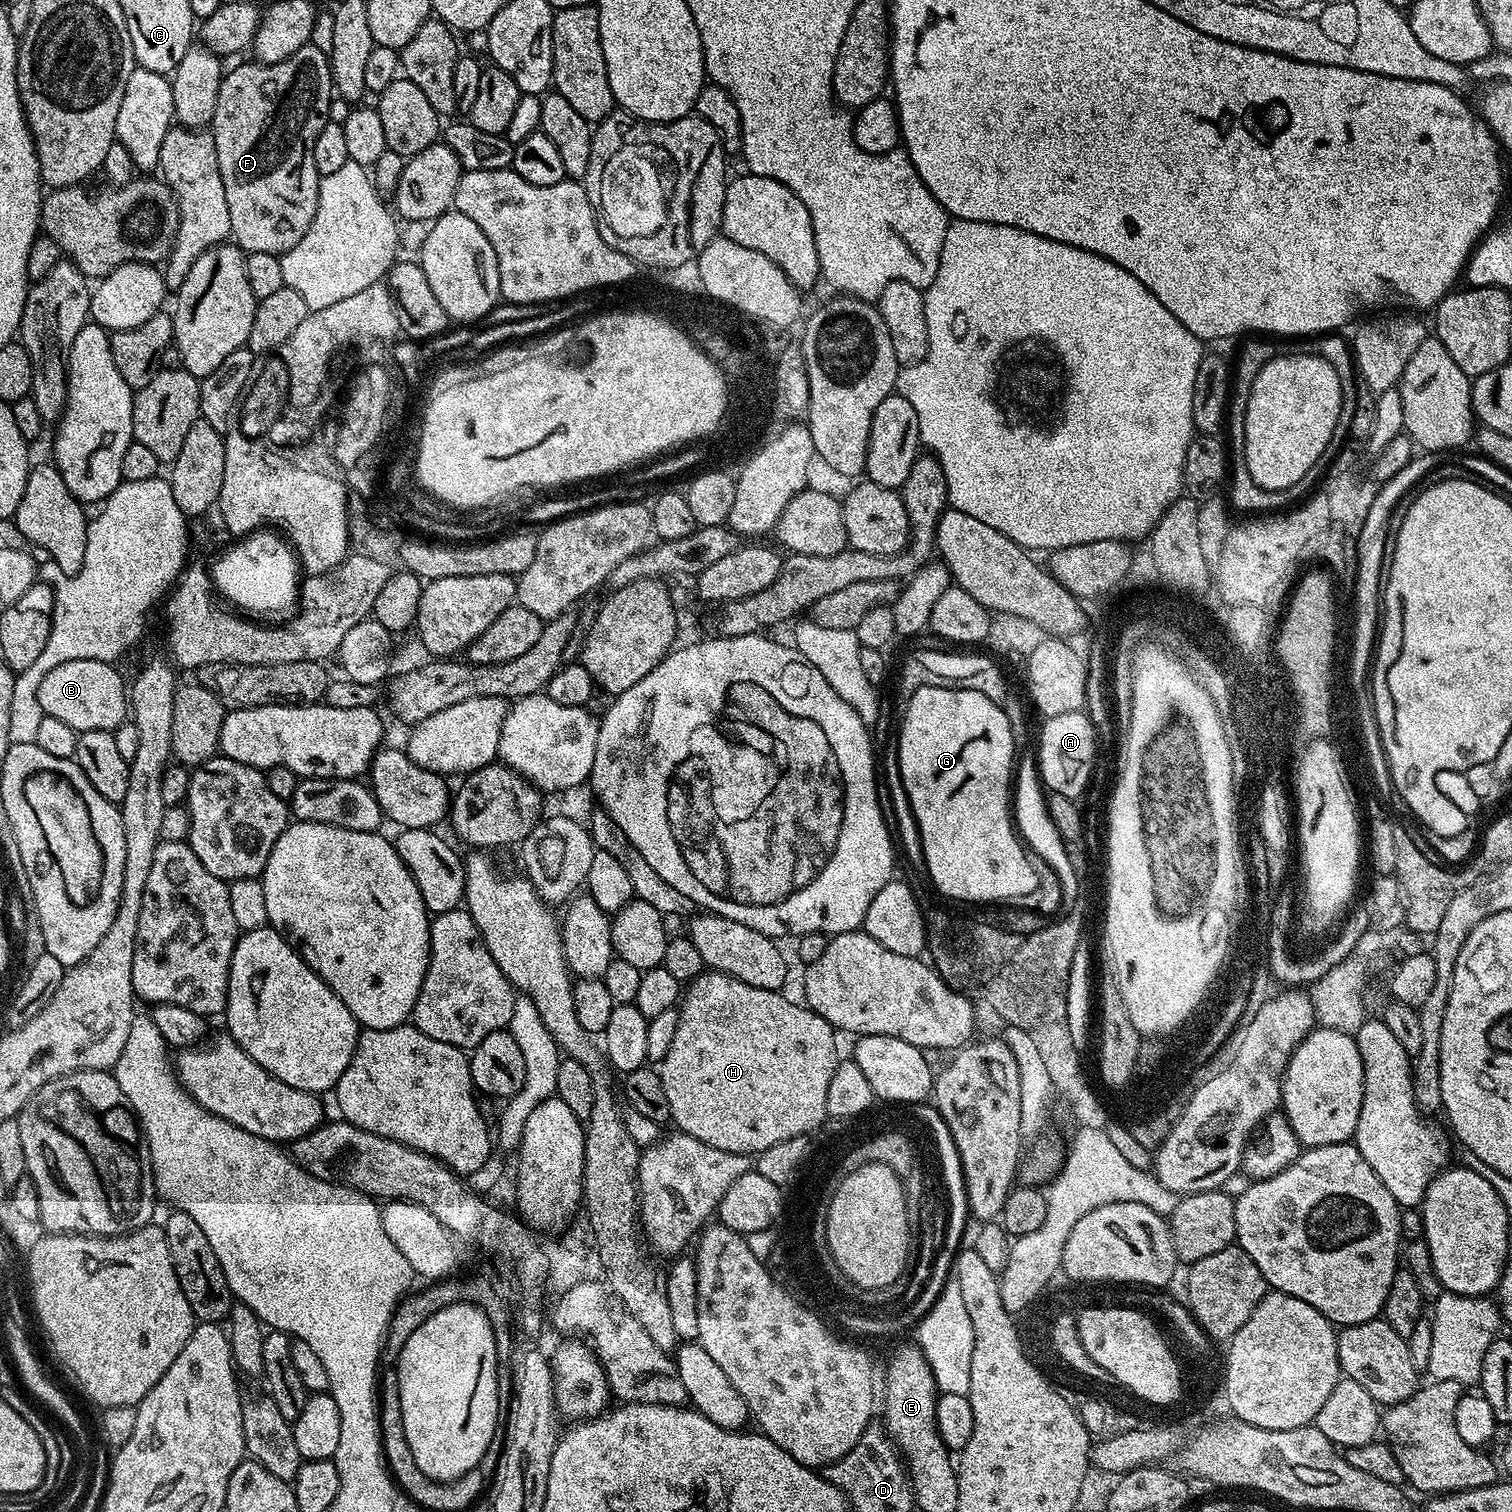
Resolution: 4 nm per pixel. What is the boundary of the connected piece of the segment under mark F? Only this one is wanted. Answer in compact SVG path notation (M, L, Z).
M305 46L290 58L277 64L240 64L233 72L225 71L218 90L218 106L210 131L218 154L218 170L226 190L226 206L230 210L231 239L245 253L265 252L280 256L310 230L318 210L320 175L314 166L314 142L330 122L328 111L334 101L332 66L327 51Z

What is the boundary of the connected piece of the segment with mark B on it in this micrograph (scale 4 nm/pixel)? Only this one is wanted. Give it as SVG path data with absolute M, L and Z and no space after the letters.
M75 660L74 662L62 662L42 678L42 686L38 686L38 706L42 706L45 716L58 718L66 722L76 733L89 732L90 730L102 730L112 732L118 725L125 723L130 712L130 692L126 687L126 680L120 677L115 663L107 664L101 660Z

